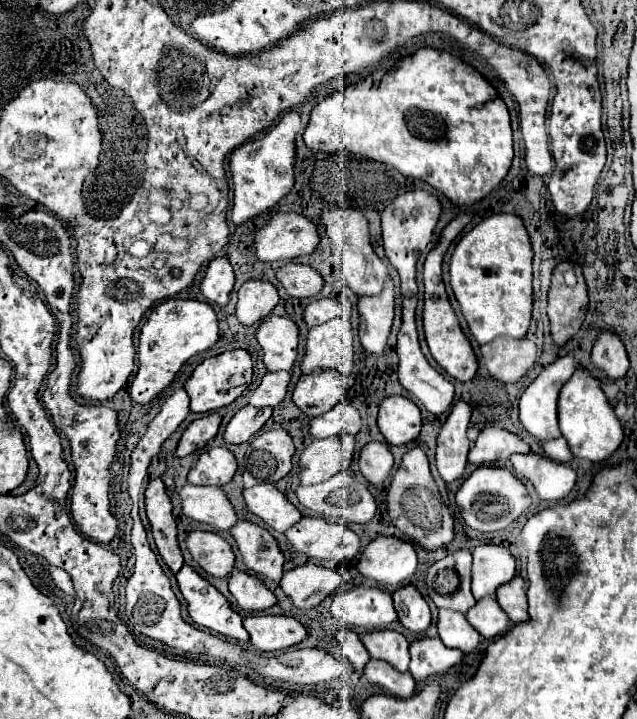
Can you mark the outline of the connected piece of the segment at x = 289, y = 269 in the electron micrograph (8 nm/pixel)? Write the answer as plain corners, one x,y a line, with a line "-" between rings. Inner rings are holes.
287,264
277,272
277,280
283,284
289,296
293,298
313,298
315,294
321,292
325,280
321,274
303,264

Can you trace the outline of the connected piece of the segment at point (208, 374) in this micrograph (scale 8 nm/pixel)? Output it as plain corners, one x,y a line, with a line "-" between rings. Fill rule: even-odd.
229,350
219,356
203,360
195,368
191,378
185,382
185,390
191,398
191,410
193,412
211,412
211,410
231,404
251,384
251,374
253,374
253,362
251,362
251,354
247,350

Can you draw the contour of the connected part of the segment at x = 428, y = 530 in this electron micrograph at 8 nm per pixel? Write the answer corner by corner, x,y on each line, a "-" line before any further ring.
413,448
409,450
403,460
399,470
393,476
393,482
389,486
387,492
387,512
393,520
393,526
403,532
405,536
409,536
415,544
419,544
425,550
435,550
441,548
449,542
453,542
455,538
455,530
453,530
453,518
449,514
449,508
439,500
439,490
437,484
431,478
429,472
429,462
427,456
421,448

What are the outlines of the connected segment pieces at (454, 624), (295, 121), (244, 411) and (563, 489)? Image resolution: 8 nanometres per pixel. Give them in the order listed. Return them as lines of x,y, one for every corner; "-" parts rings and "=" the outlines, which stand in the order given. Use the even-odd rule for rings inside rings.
439,610
437,626
439,626
439,638
443,640
445,646
457,648
463,654
471,654
479,646
481,636
477,634
477,630
473,630
467,618
459,612
=
287,112
281,120
261,138
245,142
231,154
233,176
233,208
231,222
245,224
279,204
293,188
293,164
295,164
295,136
301,128
297,112
=
243,406
227,424
225,430
225,440
229,444
243,444
247,442
253,434
257,434
265,422
271,418
271,408
253,408
253,406
=
513,454
511,466
515,474
527,478
543,502
557,502
565,498
575,486
575,470
557,464
539,454

